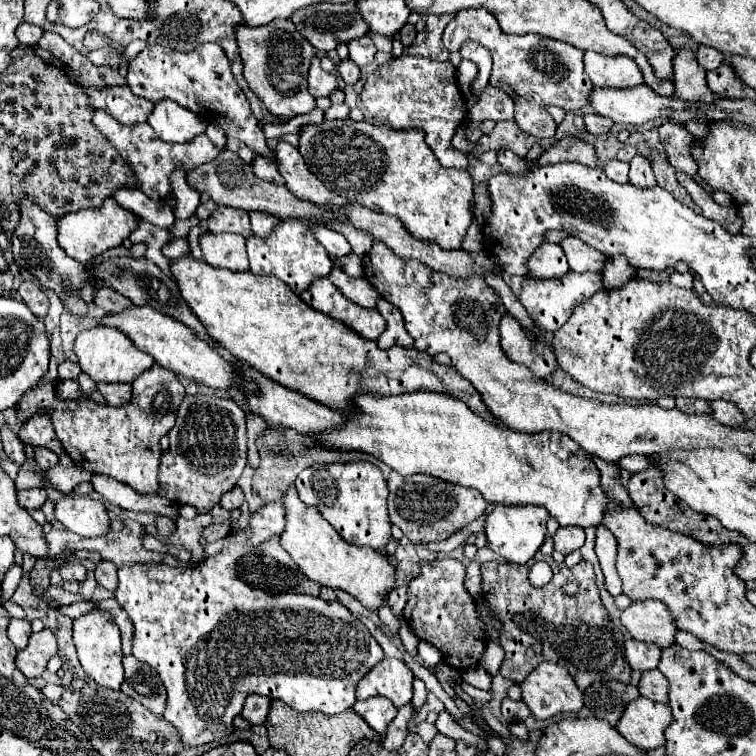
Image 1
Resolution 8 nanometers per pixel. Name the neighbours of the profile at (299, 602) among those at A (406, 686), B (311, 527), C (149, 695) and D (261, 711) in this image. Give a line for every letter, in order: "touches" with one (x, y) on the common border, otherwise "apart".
A: touches (356, 688)
B: touches (284, 517)
C: touches (158, 677)
D: touches (254, 693)

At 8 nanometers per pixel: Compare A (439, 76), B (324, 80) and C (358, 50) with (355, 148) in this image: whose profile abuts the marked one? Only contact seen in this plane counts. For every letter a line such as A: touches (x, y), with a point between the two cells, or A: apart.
A: touches (426, 143)
B: apart
C: apart

